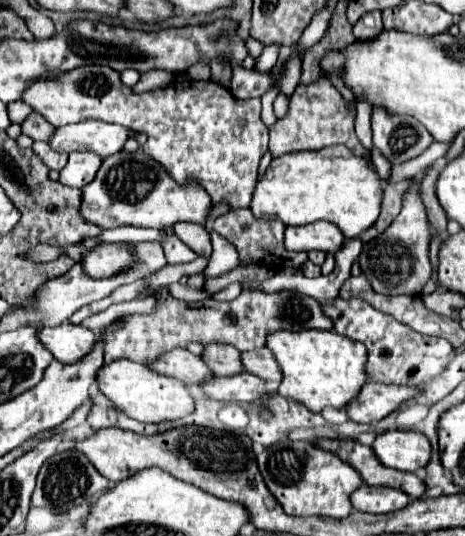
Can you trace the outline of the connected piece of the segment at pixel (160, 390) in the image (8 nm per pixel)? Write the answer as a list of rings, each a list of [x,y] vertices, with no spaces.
[[[118,358],[98,368],[96,386],[120,412],[140,422],[176,420],[190,414],[194,408],[194,398],[190,396],[184,382],[178,382],[178,378],[152,372],[148,366],[142,366],[138,362],[130,362],[124,358]]]

